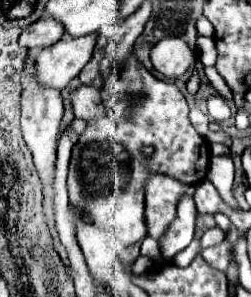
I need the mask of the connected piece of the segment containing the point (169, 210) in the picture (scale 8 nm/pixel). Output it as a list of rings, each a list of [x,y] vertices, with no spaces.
[[[149,172],[145,182],[145,222],[147,236],[157,242],[177,218],[177,204],[183,196],[193,198],[197,186],[183,184],[171,176]]]

